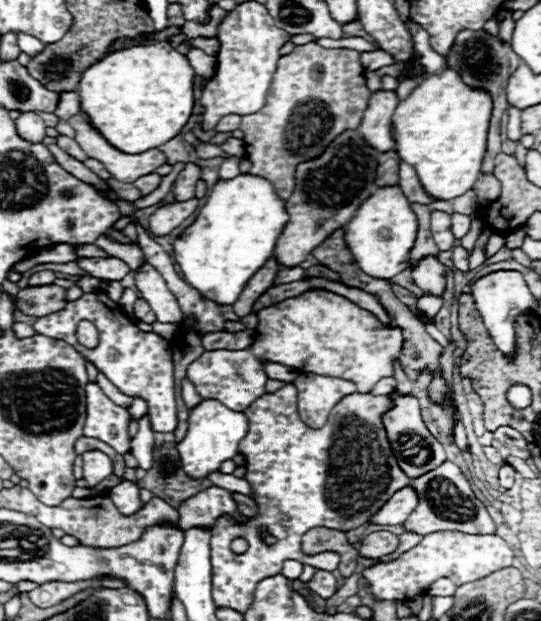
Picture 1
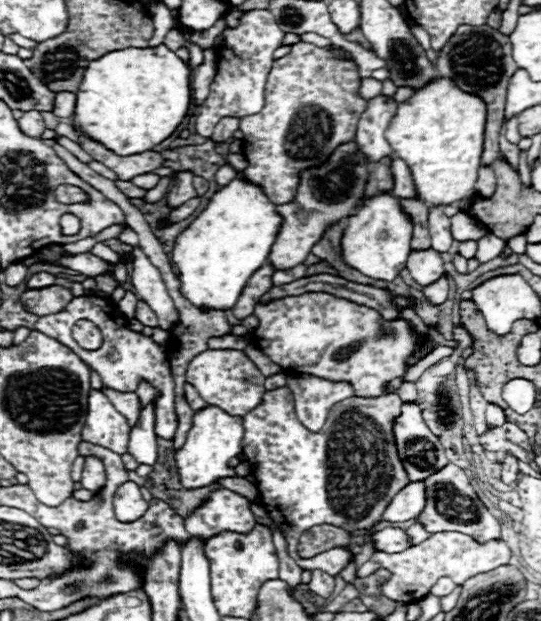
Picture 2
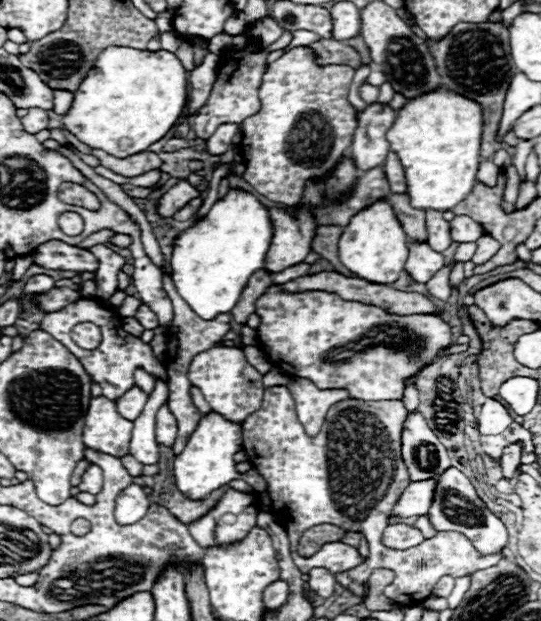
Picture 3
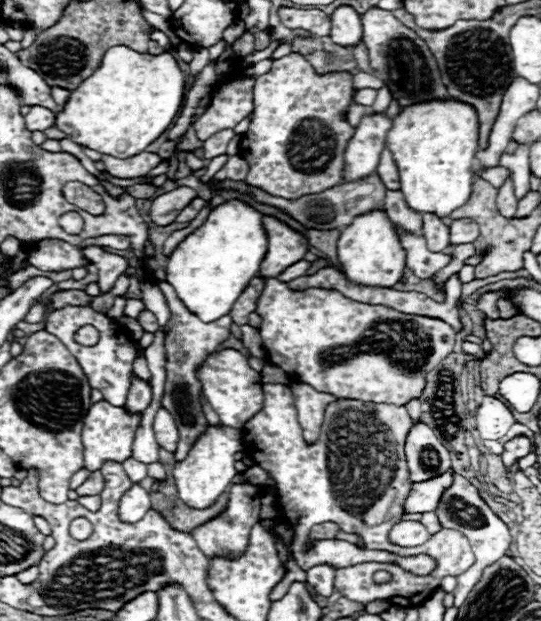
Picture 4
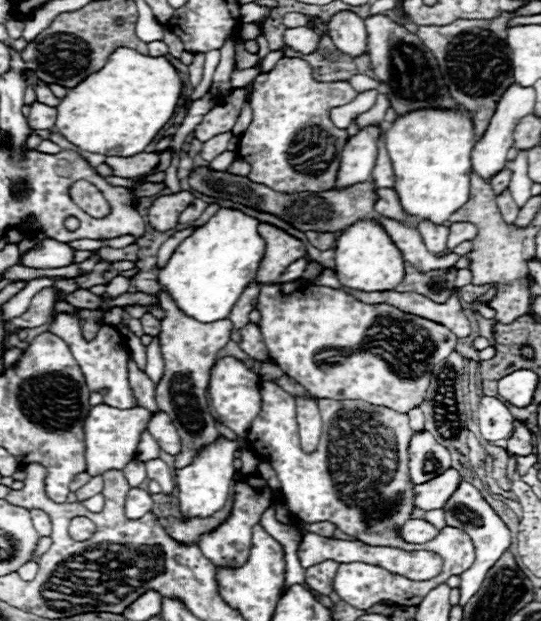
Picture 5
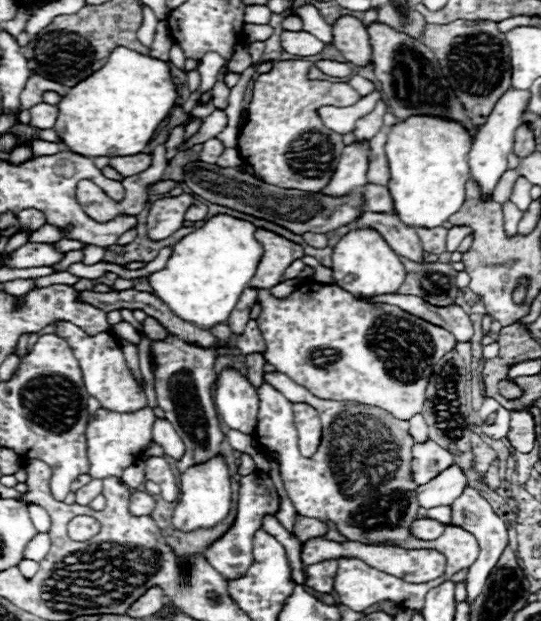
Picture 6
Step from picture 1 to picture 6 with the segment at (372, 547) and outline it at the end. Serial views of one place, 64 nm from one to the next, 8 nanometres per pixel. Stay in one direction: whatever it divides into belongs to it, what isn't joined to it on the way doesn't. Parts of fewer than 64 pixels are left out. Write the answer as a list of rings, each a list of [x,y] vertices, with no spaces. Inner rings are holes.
[[[420,518],[420,520],[414,520],[410,524],[410,534],[416,536],[418,540],[434,540],[438,538],[442,532],[444,532],[444,524],[436,522],[436,520],[428,520],[428,518]]]

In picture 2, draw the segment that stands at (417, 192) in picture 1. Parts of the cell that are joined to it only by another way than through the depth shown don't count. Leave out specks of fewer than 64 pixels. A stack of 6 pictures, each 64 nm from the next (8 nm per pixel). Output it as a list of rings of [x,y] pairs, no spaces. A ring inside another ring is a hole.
[[[392,156],[394,162],[392,162],[392,172],[396,176],[396,188],[392,190],[394,196],[400,196],[400,198],[418,198],[416,196],[416,186],[414,186],[414,180],[412,180],[412,172],[408,168],[408,164],[396,156]]]

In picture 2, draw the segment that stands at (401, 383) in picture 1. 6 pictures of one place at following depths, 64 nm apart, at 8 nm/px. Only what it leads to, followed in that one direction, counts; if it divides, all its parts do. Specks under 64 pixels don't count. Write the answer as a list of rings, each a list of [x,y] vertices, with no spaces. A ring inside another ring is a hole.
[[[402,382],[402,386],[396,390],[402,402],[416,402],[416,386],[414,382]]]

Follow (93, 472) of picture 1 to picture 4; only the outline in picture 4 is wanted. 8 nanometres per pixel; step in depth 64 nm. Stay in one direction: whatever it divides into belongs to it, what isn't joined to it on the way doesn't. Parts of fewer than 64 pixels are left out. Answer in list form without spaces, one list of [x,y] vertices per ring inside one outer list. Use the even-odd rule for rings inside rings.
[[[96,470],[96,472],[90,472],[88,480],[80,488],[76,488],[76,492],[78,496],[92,496],[92,494],[100,494],[102,488],[104,488],[104,478],[100,470]]]

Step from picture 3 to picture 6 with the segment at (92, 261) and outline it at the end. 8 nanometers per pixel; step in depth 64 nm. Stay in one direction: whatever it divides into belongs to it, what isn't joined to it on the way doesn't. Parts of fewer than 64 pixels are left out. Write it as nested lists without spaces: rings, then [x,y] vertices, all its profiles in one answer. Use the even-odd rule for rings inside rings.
[[[24,244],[18,248],[4,266],[8,268],[38,268],[38,266],[54,266],[58,264],[66,252],[54,250],[52,244]]]

